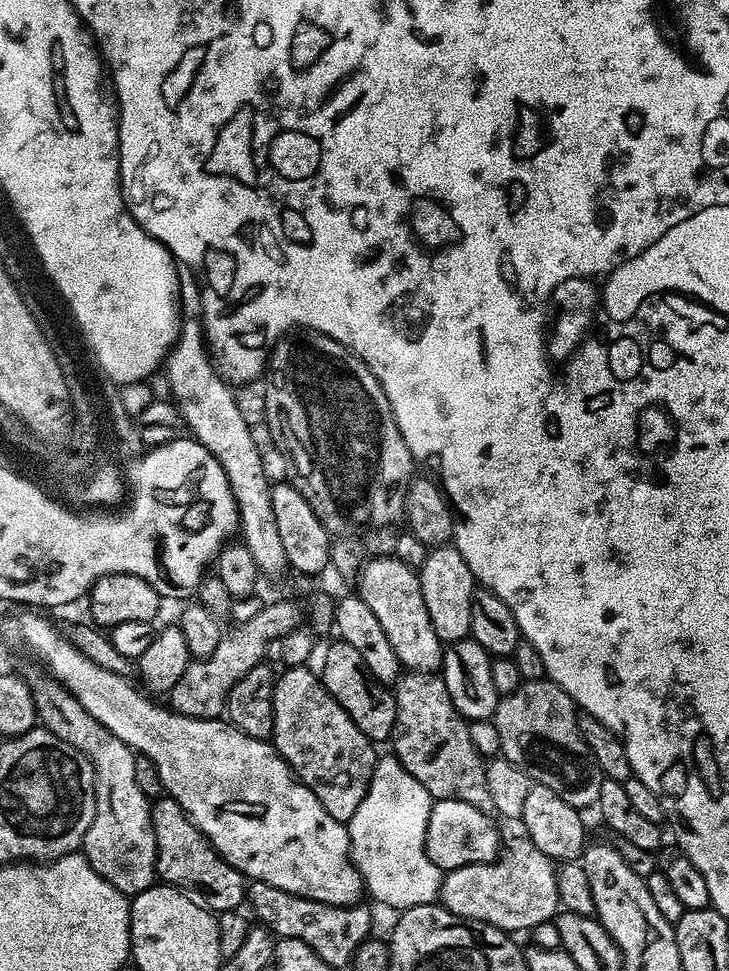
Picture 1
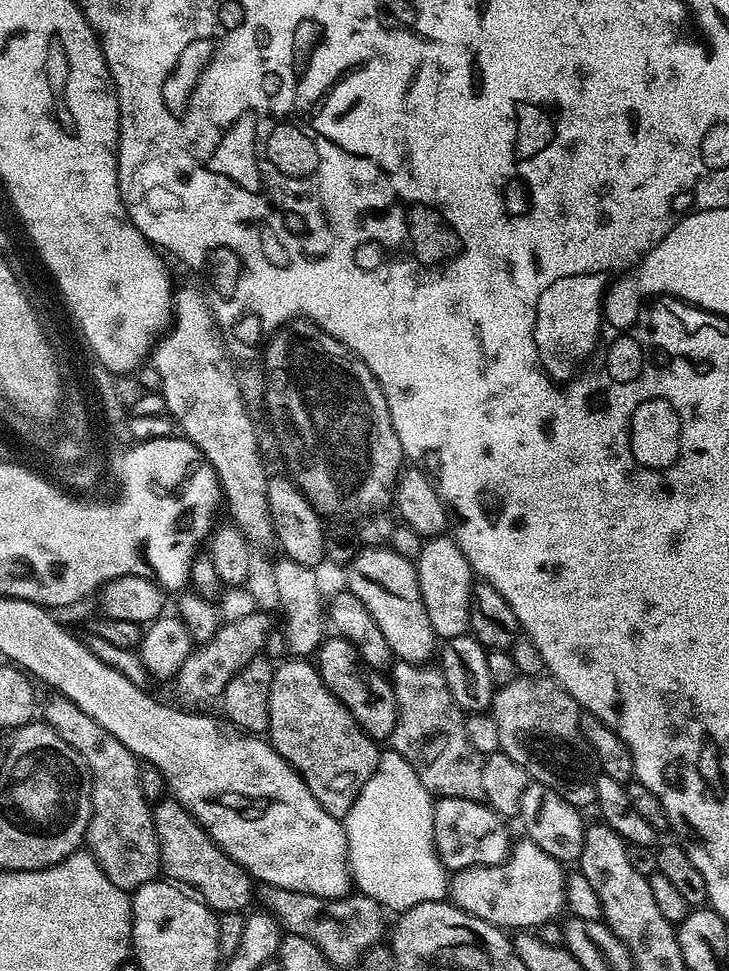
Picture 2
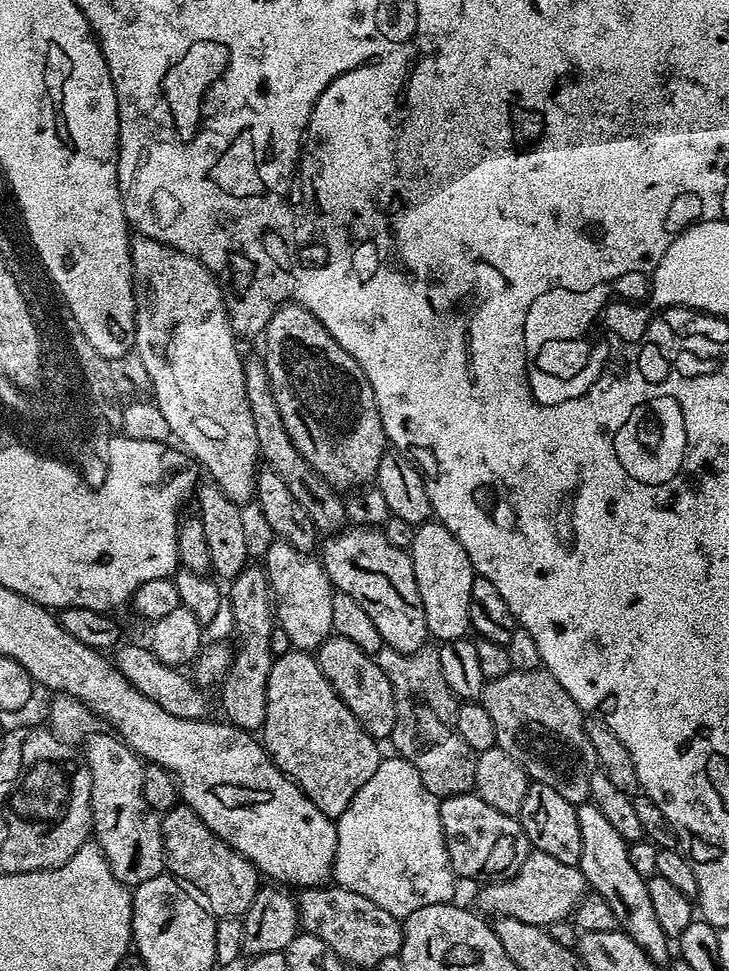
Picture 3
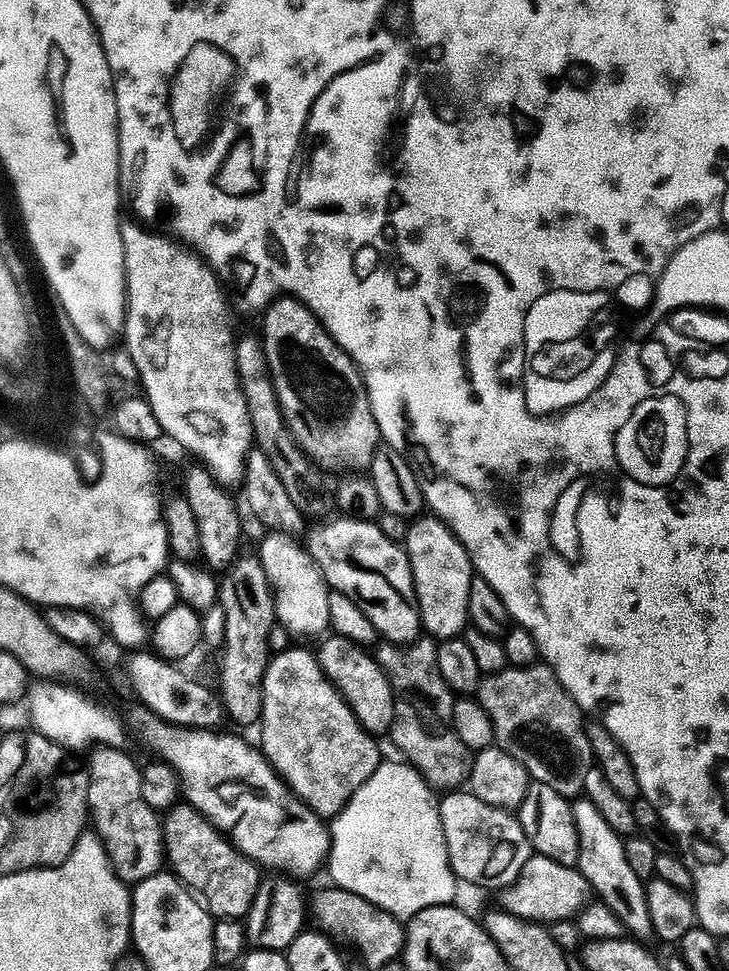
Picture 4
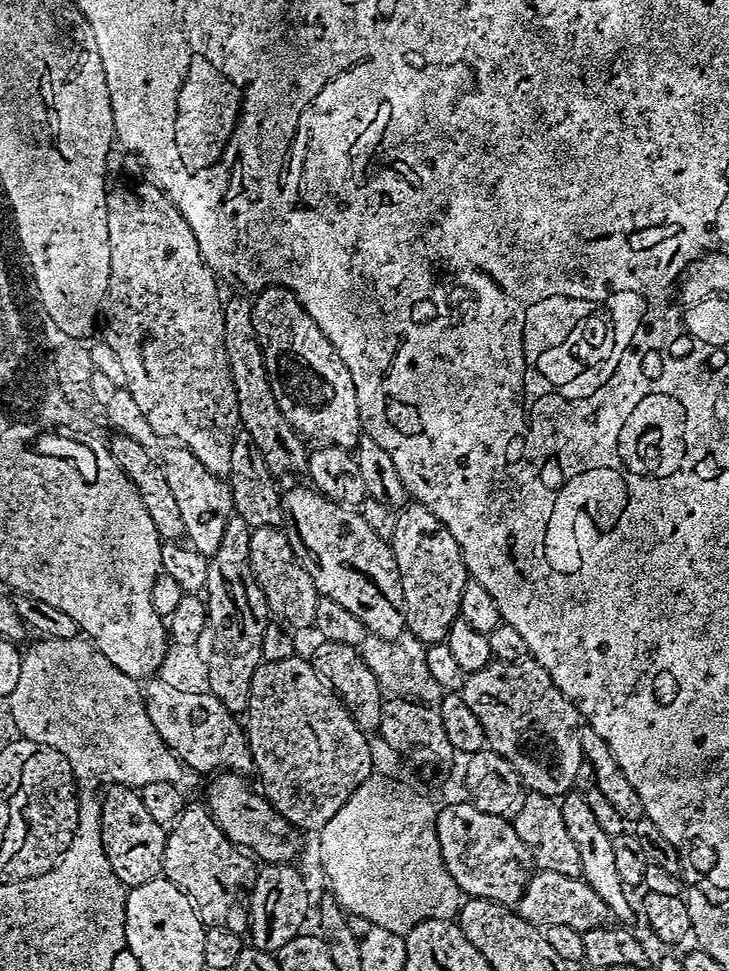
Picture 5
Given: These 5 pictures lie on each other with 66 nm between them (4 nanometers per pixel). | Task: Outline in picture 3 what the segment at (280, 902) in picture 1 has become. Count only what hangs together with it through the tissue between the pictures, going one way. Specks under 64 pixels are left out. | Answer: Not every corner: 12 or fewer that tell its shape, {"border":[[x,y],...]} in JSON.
{"border":[[339,886],[297,895],[300,928],[331,944],[401,948],[403,923]]}

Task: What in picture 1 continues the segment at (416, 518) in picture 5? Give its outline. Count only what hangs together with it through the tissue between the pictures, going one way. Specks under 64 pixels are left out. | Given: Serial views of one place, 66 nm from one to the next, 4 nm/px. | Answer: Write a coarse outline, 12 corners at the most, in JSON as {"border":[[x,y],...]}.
{"border":[[455,546],[418,569],[430,626],[442,642],[470,636],[478,585]]}

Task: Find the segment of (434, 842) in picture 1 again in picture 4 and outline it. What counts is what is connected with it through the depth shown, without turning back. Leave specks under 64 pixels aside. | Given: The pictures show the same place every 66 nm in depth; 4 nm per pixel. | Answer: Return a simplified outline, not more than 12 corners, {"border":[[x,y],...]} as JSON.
{"border":[[468,790],[439,797],[457,881],[495,890],[533,855],[519,819]]}

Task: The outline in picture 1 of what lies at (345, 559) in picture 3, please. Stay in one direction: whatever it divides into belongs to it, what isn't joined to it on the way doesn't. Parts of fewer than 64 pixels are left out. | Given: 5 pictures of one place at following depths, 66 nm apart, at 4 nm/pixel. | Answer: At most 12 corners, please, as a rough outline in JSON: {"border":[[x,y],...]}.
{"border":[[365,560],[358,595],[408,672],[435,673],[445,645],[417,569]]}

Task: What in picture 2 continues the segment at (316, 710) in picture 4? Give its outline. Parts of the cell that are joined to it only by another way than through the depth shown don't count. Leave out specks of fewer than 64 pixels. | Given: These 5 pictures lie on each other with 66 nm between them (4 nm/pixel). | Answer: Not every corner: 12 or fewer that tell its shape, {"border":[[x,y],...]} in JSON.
{"border":[[315,663],[273,671],[266,736],[322,810],[348,815],[377,741]]}

